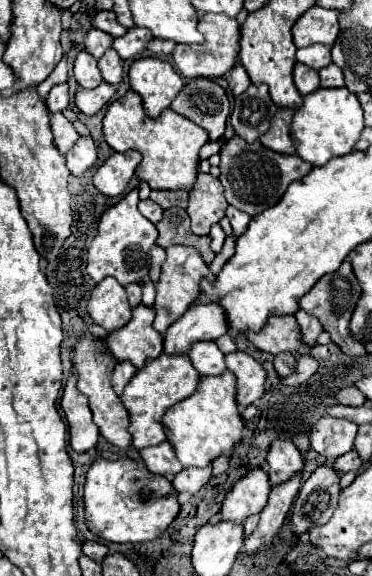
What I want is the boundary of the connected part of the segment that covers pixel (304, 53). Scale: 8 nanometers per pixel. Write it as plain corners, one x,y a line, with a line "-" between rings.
315,44
315,46
307,46
307,48
299,48
297,60
311,66
313,70
321,70
323,66
331,64
331,52
325,44

